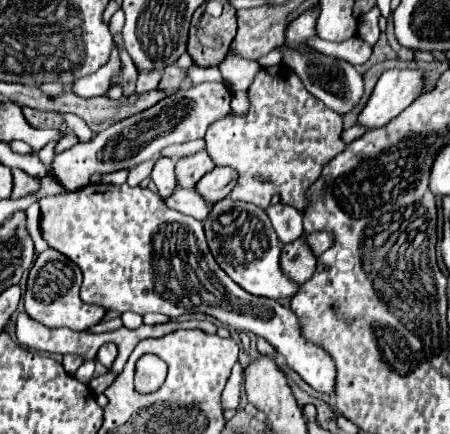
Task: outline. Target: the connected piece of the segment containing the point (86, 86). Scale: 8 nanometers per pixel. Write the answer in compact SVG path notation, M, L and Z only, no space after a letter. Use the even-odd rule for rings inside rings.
M115 44L107 64L101 66L91 76L85 76L85 78L77 80L73 84L73 92L77 95L83 95L84 98L103 96L113 86L111 78L121 74L121 70L123 70L123 66L121 66L121 56L119 56L119 46Z

